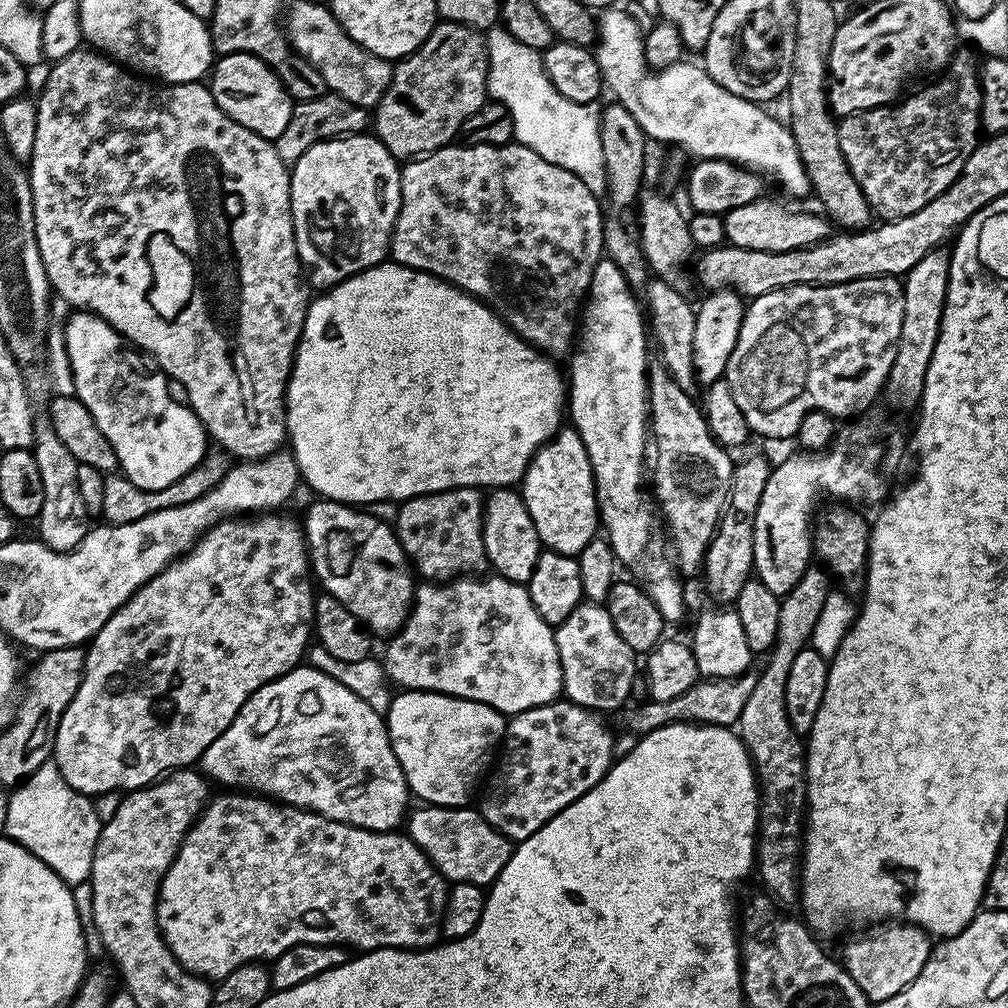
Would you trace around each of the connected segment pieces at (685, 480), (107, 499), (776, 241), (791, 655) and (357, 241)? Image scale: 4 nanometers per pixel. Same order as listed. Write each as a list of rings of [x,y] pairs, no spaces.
[[[656,362],[656,365],[649,367],[646,372],[648,378],[648,415],[650,417],[650,432],[654,437],[654,448],[656,444],[656,469],[651,469],[650,484],[656,487],[656,494],[654,493],[655,503],[658,505],[659,515],[664,515],[664,520],[668,523],[668,536],[672,539],[672,548],[676,551],[676,564],[685,572],[686,575],[692,576],[701,571],[704,556],[708,553],[708,543],[712,541],[712,535],[716,533],[716,528],[720,525],[720,518],[724,515],[724,509],[728,502],[728,495],[732,493],[732,470],[734,467],[734,460],[731,460],[729,453],[712,437],[708,430],[708,422],[704,418],[704,414],[699,403],[692,401],[693,397],[689,393],[683,392],[678,386],[678,382],[674,382],[674,378],[664,369],[663,363]]]
[[[212,450],[205,455],[194,470],[182,474],[178,482],[170,482],[162,490],[142,490],[134,486],[124,474],[105,475],[102,486],[102,510],[100,516],[109,524],[125,524],[126,522],[138,522],[138,518],[146,518],[146,514],[154,514],[158,510],[166,510],[174,506],[186,506],[186,502],[194,502],[202,498],[202,494],[209,492],[228,473],[230,467],[230,457],[223,450]]]
[[[776,200],[759,201],[760,212],[755,203],[733,204],[723,213],[726,226],[725,241],[731,247],[759,252],[785,252],[808,248],[811,244],[822,244],[833,235],[834,228],[823,215],[812,212],[791,212]]]
[[[809,566],[802,578],[798,578],[794,590],[782,597],[778,610],[778,638],[771,652],[767,653],[768,665],[759,671],[754,690],[750,690],[750,698],[746,698],[746,706],[742,706],[738,721],[738,735],[756,769],[760,790],[760,823],[756,826],[754,868],[758,876],[760,872],[761,882],[768,887],[765,888],[767,895],[781,905],[795,905],[800,899],[801,856],[808,798],[808,783],[804,777],[806,744],[801,733],[794,731],[788,717],[786,678],[790,678],[794,658],[798,658],[803,648],[809,647],[814,622],[818,622],[818,614],[822,614],[822,606],[826,606],[830,591],[828,580],[829,573],[823,567]]]
[[[372,134],[337,136],[335,140],[323,140],[310,146],[310,150],[306,150],[306,154],[302,154],[302,158],[291,165],[290,202],[294,238],[301,269],[313,289],[330,289],[355,272],[364,272],[375,264],[385,263],[392,242],[392,228],[400,209],[400,169],[396,157]]]

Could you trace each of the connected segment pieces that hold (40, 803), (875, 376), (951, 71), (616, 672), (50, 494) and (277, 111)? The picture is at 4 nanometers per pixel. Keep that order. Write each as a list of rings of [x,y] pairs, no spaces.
[[[54,762],[38,766],[38,770],[34,770],[34,774],[30,774],[13,792],[16,793],[8,796],[6,822],[2,825],[3,835],[26,846],[30,854],[42,858],[42,862],[46,862],[54,874],[62,877],[65,884],[75,886],[72,888],[72,897],[84,931],[84,945],[89,957],[96,958],[96,955],[101,955],[104,943],[98,934],[98,926],[94,926],[92,885],[85,882],[92,874],[94,850],[98,846],[102,827],[95,814],[93,801],[71,788]]]
[[[875,276],[874,278],[858,278],[854,282],[841,284],[795,284],[789,288],[770,290],[766,294],[755,297],[745,307],[742,326],[738,334],[738,342],[734,342],[734,354],[730,354],[730,362],[726,362],[723,379],[728,381],[730,394],[734,394],[734,402],[738,402],[738,410],[746,418],[749,429],[760,436],[769,436],[772,440],[784,440],[795,437],[802,418],[811,412],[825,412],[827,416],[841,418],[848,416],[859,404],[868,404],[875,396],[881,395],[888,382],[890,366],[894,366],[894,354],[898,350],[898,338],[902,334],[902,302],[904,301],[903,283],[895,276]]]
[[[957,47],[943,73],[945,76],[937,84],[928,84],[921,92],[913,96],[905,95],[899,102],[885,107],[855,112],[837,123],[838,146],[842,150],[842,158],[846,158],[846,166],[850,174],[854,174],[854,182],[858,182],[862,194],[866,194],[866,202],[881,221],[906,218],[906,214],[922,210],[926,202],[934,202],[938,194],[942,194],[955,182],[962,166],[966,166],[966,158],[970,158],[977,144],[981,143],[982,94],[978,59],[975,55],[977,53],[971,47]]]
[[[581,602],[561,624],[555,625],[554,631],[558,658],[562,662],[563,695],[573,704],[591,708],[597,714],[605,714],[604,712],[612,712],[615,708],[622,707],[624,699],[632,692],[637,657],[632,648],[626,646],[626,642],[622,642],[618,630],[614,630],[614,622],[610,618],[607,607],[603,603]]]
[[[37,415],[34,438],[38,470],[42,473],[42,486],[46,490],[46,499],[42,501],[42,510],[38,517],[38,536],[46,546],[59,552],[69,552],[71,548],[78,546],[78,542],[82,542],[90,527],[90,517],[82,502],[82,494],[78,494],[78,464],[74,454],[66,450],[62,438],[58,438],[47,415]]]
[[[245,52],[220,56],[211,69],[211,78],[212,96],[231,120],[273,142],[278,138],[278,134],[282,134],[282,130],[286,130],[286,122],[290,122],[294,101],[271,68],[258,57]]]

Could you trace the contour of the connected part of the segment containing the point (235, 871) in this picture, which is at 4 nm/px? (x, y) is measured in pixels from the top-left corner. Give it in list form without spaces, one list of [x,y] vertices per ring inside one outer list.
[[[228,790],[225,793],[225,796],[213,795],[209,799],[204,811],[192,823],[192,829],[184,835],[174,862],[170,862],[170,870],[166,870],[162,878],[160,893],[156,899],[156,921],[160,933],[164,935],[164,940],[176,961],[186,971],[209,982],[219,982],[225,980],[234,970],[238,970],[238,966],[271,962],[299,944],[334,944],[347,946],[349,949],[356,948],[352,950],[366,953],[373,952],[375,948],[431,948],[441,939],[440,927],[450,884],[407,834],[396,830],[371,832],[365,828],[355,828],[352,824],[343,824],[319,816],[317,812],[309,812],[307,808],[293,808],[259,794],[241,794],[236,790]]]

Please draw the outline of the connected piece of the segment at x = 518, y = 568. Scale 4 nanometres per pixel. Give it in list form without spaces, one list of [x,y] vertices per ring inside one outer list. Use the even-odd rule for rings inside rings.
[[[512,486],[489,491],[484,505],[484,554],[487,563],[493,564],[496,567],[493,569],[507,580],[527,585],[541,551],[538,530],[534,530],[523,495]]]

